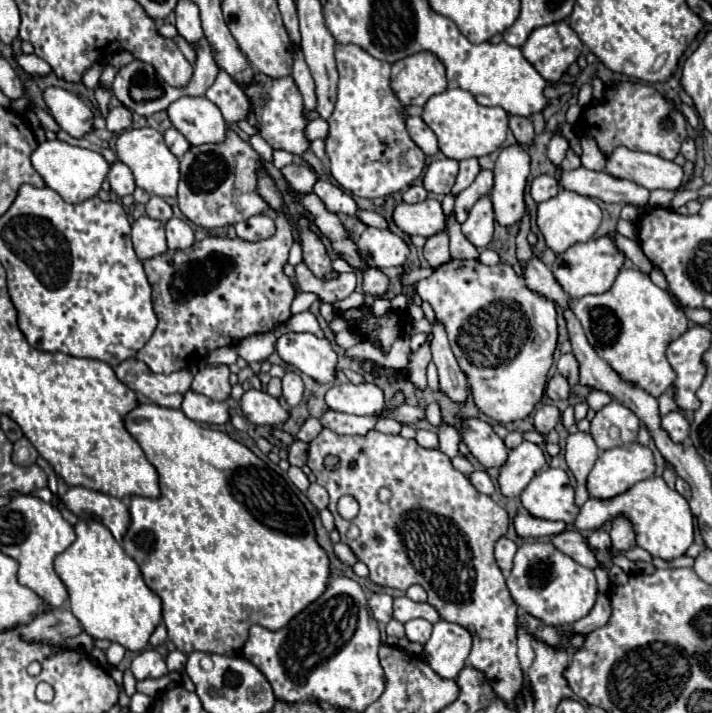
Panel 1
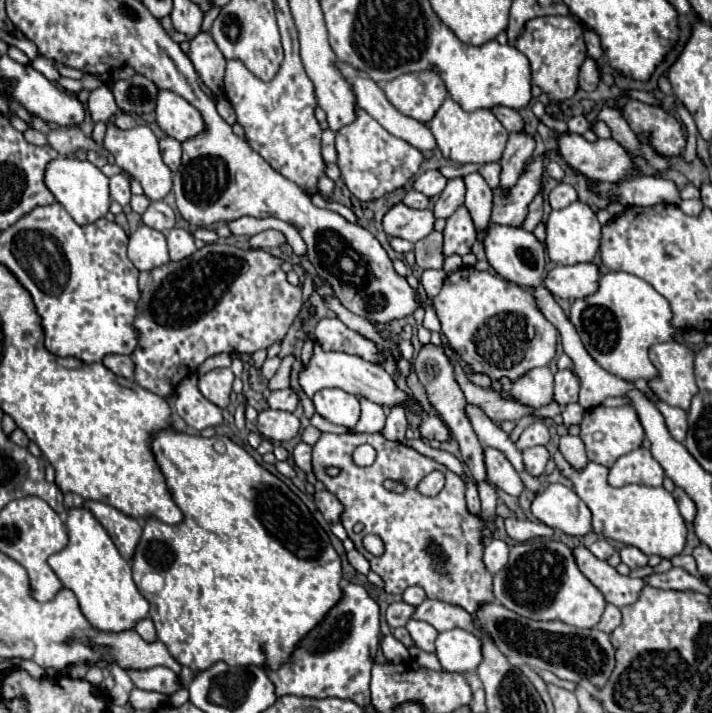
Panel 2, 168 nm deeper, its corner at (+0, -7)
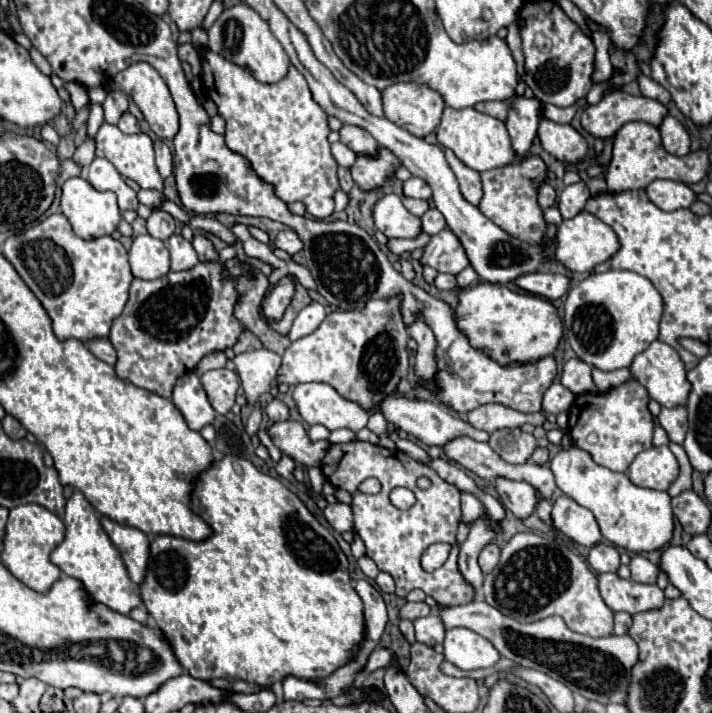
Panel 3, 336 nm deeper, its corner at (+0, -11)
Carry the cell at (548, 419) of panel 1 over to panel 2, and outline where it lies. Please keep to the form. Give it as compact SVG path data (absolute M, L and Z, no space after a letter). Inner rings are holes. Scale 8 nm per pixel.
M534 421L534 423L530 423L530 425L522 431L516 447L522 451L522 449L528 449L528 447L546 445L546 443L548 443L548 429L546 429L546 425L544 425L542 421Z

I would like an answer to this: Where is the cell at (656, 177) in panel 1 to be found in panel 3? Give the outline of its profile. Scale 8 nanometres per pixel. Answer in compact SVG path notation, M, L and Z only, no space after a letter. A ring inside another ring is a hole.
M540 119L538 139L542 149L562 163L580 161L588 153L588 143L572 125L560 125L550 119Z

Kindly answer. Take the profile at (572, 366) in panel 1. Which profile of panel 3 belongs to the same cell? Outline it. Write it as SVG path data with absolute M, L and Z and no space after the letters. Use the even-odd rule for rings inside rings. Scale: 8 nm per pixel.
M552 383L548 387L548 391L544 393L544 401L542 401L542 411L548 415L556 415L556 413L562 413L562 411L568 411L570 405L574 403L576 395L570 393L562 383Z

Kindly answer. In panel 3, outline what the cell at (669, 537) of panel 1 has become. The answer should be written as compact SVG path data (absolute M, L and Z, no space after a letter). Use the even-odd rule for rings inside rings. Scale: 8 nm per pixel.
M574 445L570 449L560 449L550 459L550 469L562 493L574 499L578 505L590 509L600 525L602 535L616 547L622 547L630 553L642 553L660 549L672 539L674 515L670 507L670 495L666 491L638 487L628 479L626 473L600 467L592 455L588 455L588 451Z

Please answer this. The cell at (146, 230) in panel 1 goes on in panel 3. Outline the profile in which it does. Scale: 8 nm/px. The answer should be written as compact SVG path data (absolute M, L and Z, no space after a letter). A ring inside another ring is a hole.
M138 235L128 251L132 275L138 279L160 279L170 271L166 243L152 235Z

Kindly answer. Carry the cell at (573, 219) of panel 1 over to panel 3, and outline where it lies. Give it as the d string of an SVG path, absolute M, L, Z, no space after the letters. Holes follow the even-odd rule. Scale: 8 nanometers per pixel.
M582 211L572 219L564 219L558 227L558 235L556 235L558 247L556 247L556 261L560 261L564 267L568 267L570 271L578 271L578 273L586 273L592 271L598 263L608 261L618 249L620 249L620 241L618 235L612 231L612 227L608 227L604 221L596 219L592 213Z

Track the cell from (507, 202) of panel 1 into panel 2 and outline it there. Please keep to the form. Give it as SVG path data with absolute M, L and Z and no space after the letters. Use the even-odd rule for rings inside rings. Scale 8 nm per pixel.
M510 133L506 149L500 159L500 191L508 195L510 187L516 185L516 179L524 173L524 167L534 151L534 139L526 133Z

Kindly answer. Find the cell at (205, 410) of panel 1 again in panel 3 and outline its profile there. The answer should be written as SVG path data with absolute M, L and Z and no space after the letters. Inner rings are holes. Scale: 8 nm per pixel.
M194 371L182 375L176 381L176 387L172 391L172 403L180 409L188 427L196 431L200 431L204 425L210 425L214 421L216 411L208 403L200 377Z

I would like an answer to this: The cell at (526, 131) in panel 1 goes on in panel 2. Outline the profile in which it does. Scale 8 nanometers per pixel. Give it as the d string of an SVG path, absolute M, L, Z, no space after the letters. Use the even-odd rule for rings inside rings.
M494 107L492 111L500 119L500 123L506 127L508 133L520 133L520 131L524 131L524 119L520 117L518 111L508 109L508 107Z

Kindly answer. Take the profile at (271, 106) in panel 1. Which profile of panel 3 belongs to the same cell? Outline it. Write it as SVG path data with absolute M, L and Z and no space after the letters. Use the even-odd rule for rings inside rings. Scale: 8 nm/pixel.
M202 51L200 53L200 81L206 91L206 95L216 103L218 115L226 121L224 131L224 143L230 151L236 151L242 155L252 171L266 183L274 187L274 195L282 199L284 203L300 201L306 205L306 213L316 219L328 219L334 213L334 193L340 189L338 185L338 163L330 153L330 141L328 141L328 115L318 107L318 103L312 99L312 93L308 89L306 79L300 75L300 71L290 65L288 75L274 83L266 85L252 77L252 73L244 67L238 67L236 63L224 59L222 55L216 55L214 51Z

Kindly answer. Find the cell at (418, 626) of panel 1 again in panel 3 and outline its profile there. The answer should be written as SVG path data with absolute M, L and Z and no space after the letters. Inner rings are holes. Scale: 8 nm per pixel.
M432 611L432 615L416 619L414 627L416 627L416 641L420 641L428 647L442 645L446 627L444 627L444 623L440 623L440 615L436 615L434 611Z

